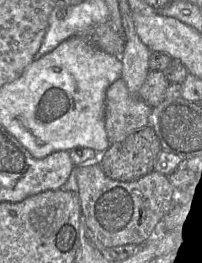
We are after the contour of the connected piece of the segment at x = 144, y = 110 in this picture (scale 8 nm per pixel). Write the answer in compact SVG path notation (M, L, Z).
M119 79L113 82L105 95L105 129L111 143L121 142L128 135L148 126L152 108L138 96L131 94L126 83Z

